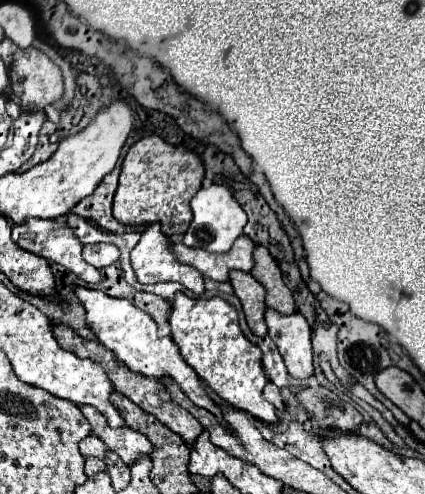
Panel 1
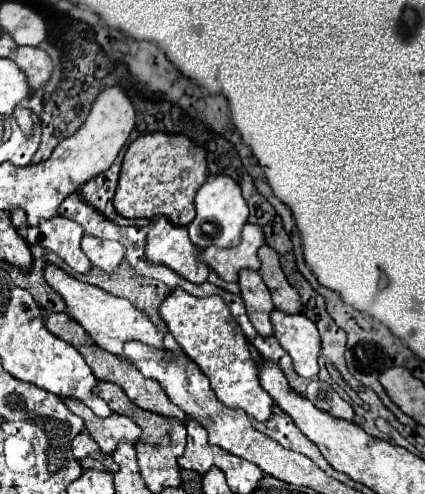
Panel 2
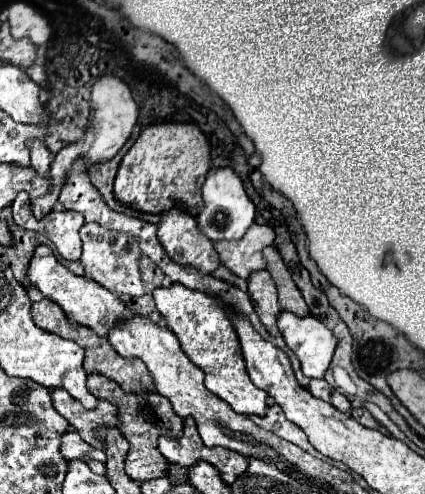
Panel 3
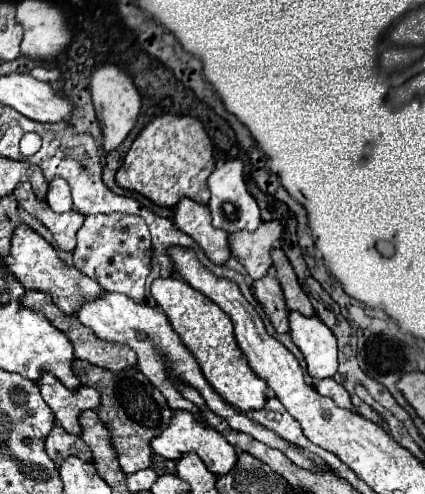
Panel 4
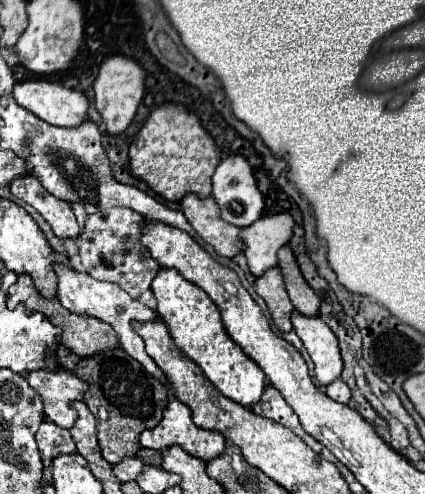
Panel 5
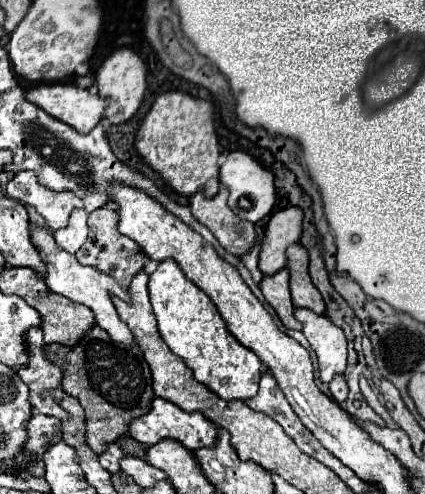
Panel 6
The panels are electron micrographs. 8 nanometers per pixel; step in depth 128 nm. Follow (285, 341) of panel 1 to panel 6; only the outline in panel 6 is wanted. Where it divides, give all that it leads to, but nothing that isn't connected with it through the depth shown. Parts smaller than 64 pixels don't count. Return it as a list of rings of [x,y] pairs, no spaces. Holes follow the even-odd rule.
[[[308,308],[296,310],[296,318],[304,324],[302,332],[318,356],[320,380],[330,382],[334,374],[346,370],[346,336],[342,328],[332,324],[328,316],[320,316]]]

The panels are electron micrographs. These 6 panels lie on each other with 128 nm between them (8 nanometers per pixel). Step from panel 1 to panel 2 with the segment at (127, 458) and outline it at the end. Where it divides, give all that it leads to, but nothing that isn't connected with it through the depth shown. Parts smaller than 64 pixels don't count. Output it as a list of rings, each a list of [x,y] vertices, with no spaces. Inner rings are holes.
[[[64,398],[64,404],[72,414],[84,420],[84,430],[94,438],[94,442],[100,446],[104,454],[112,454],[118,442],[126,440],[134,444],[140,436],[140,428],[128,416],[112,412],[108,418],[100,418],[92,414],[92,410],[86,404],[74,398]]]

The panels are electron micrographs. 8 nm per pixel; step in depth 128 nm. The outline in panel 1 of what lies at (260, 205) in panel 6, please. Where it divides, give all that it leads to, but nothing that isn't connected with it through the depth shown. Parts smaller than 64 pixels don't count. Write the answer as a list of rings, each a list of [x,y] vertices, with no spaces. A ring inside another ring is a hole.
[[[212,184],[208,188],[202,188],[190,202],[192,206],[192,222],[190,228],[186,230],[182,242],[192,248],[204,248],[208,252],[228,252],[234,244],[234,240],[242,234],[242,228],[246,224],[246,212],[234,198],[234,194],[222,186],[222,184]]]

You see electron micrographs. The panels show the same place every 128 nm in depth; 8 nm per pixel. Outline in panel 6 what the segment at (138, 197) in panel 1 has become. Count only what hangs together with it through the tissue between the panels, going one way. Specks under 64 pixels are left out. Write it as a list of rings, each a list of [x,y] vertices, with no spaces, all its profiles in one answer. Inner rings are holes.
[[[180,90],[160,94],[138,128],[136,150],[156,172],[160,172],[160,176],[178,194],[184,196],[192,196],[196,192],[204,192],[206,196],[218,194],[220,146],[214,130],[212,102],[194,98]]]

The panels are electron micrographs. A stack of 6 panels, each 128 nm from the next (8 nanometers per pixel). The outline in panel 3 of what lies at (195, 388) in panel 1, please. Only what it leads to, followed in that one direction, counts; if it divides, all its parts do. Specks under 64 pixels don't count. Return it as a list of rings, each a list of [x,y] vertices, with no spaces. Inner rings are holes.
[[[36,246],[34,254],[32,254],[32,260],[28,264],[26,278],[46,298],[54,300],[66,312],[68,320],[78,322],[78,324],[86,324],[98,336],[106,336],[108,328],[112,328],[112,320],[120,320],[120,316],[124,316],[124,312],[126,312],[126,306],[122,304],[120,298],[116,298],[112,292],[108,292],[98,282],[94,282],[90,278],[84,278],[84,276],[72,274],[68,268],[64,268],[56,260],[56,256],[52,254],[52,250],[48,246]]]

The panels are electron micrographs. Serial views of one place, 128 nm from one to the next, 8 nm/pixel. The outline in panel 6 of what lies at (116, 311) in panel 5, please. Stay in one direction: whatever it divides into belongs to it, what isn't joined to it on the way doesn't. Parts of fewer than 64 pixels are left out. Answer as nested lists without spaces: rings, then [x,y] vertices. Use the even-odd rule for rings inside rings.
[[[30,222],[30,236],[32,236],[32,244],[36,246],[36,250],[42,256],[42,262],[46,264],[46,278],[44,278],[44,282],[46,282],[48,290],[52,290],[52,292],[56,292],[60,296],[66,296],[72,302],[80,302],[80,304],[88,306],[94,312],[94,316],[96,316],[96,324],[100,328],[104,328],[112,336],[112,340],[122,342],[122,344],[134,344],[132,332],[120,320],[120,316],[118,316],[118,312],[116,312],[116,308],[114,308],[114,304],[110,300],[110,294],[114,294],[114,296],[118,296],[122,300],[128,300],[128,292],[112,276],[96,270],[94,266],[82,266],[76,260],[74,254],[70,254],[66,250],[60,250],[56,246],[56,242],[54,242],[54,236],[44,226],[40,226],[36,222]]]

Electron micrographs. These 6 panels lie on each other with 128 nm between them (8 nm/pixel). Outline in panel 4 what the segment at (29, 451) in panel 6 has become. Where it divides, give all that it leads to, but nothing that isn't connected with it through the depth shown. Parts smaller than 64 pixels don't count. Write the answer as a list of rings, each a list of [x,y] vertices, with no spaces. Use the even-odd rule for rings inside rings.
[[[54,426],[50,430],[44,442],[44,448],[56,464],[60,464],[66,456],[78,456],[82,460],[92,460],[92,452],[88,452],[88,446],[84,446],[84,442],[78,436],[68,434],[60,426]]]

